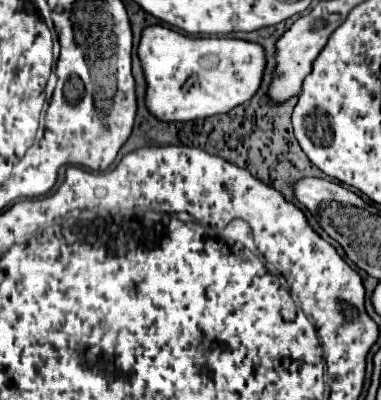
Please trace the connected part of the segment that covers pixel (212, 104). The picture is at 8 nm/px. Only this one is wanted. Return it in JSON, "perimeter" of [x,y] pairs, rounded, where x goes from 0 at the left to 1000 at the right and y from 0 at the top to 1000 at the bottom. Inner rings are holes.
{"perimeter":[[[386,65],[360,120],[386,230],[386,275],[423,305],[496,305],[659,250],[696,170],[696,130],[669,105],[622,95],[512,95],[438,65]]]}

